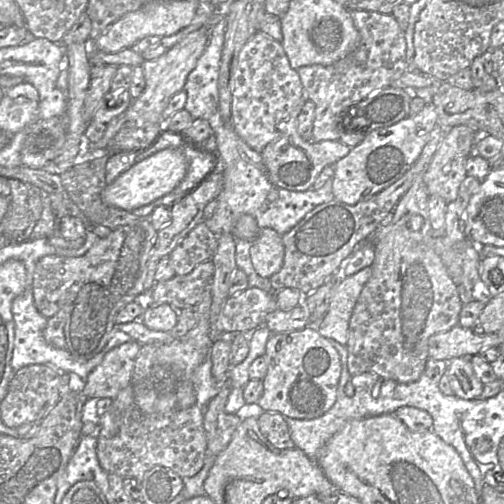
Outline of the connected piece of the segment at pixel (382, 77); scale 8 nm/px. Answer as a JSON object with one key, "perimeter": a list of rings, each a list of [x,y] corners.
{"perimeter":[[[350,11],[359,33],[357,47],[331,65],[313,64],[297,69],[305,97],[315,104],[312,141],[339,140],[345,133],[357,131],[349,126],[341,133],[338,115],[365,99],[369,94],[387,88],[406,71],[404,31],[391,14],[373,11]]]}

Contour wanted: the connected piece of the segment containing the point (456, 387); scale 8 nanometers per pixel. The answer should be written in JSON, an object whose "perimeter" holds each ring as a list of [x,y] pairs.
{"perimeter":[[[461,356],[448,361],[446,374],[454,394],[465,400],[477,399],[484,384],[476,377],[470,357]]]}

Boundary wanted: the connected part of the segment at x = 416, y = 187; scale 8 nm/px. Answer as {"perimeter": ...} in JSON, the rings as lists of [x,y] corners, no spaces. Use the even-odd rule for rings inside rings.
{"perimeter":[[[437,123],[434,128],[431,130],[431,132],[429,133],[429,138],[428,138],[428,141],[427,143],[425,144],[425,146],[423,147],[422,151],[421,151],[421,154],[420,156],[418,157],[418,159],[414,162],[413,164],[413,173],[414,173],[414,181],[411,185],[411,187],[405,192],[405,194],[400,198],[400,200],[398,201],[398,203],[396,204],[394,210],[390,213],[390,218],[389,220],[382,224],[376,231],[375,233],[372,235],[372,238],[371,241],[374,242],[374,261],[371,265],[371,268],[372,268],[372,274],[369,278],[369,280],[365,283],[364,287],[362,288],[361,290],[361,293],[357,299],[357,302],[355,304],[355,307],[353,309],[353,312],[352,312],[352,315],[351,315],[351,318],[350,318],[350,322],[349,322],[349,329],[348,329],[348,341],[347,341],[347,344],[346,344],[346,349],[347,349],[347,352],[348,352],[348,371],[351,375],[359,375],[359,374],[362,374],[362,373],[365,373],[365,372],[373,372],[373,373],[376,373],[378,374],[380,377],[382,377],[383,379],[390,379],[390,380],[394,380],[394,381],[397,381],[399,383],[411,383],[411,382],[414,382],[416,380],[419,379],[419,377],[424,373],[425,371],[425,367],[426,367],[426,363],[427,363],[427,360],[429,358],[429,355],[428,355],[428,349],[429,349],[429,338],[434,335],[434,334],[437,334],[437,333],[442,333],[442,332],[446,332],[448,330],[450,330],[451,328],[455,327],[458,325],[458,322],[459,322],[459,315],[460,315],[460,311],[461,311],[461,308],[463,306],[463,303],[460,299],[460,296],[459,296],[459,292],[458,292],[458,288],[457,286],[455,285],[455,283],[453,282],[453,280],[451,279],[448,271],[447,271],[447,268],[445,267],[445,265],[443,264],[441,258],[437,255],[437,253],[435,252],[435,239],[436,237],[438,236],[443,236],[443,235],[437,235],[435,233],[435,231],[432,229],[431,225],[430,225],[430,221],[429,221],[429,216],[428,216],[428,197],[429,197],[429,194],[427,192],[427,188],[426,188],[426,185],[424,183],[424,173],[434,155],[434,153],[436,152],[438,146],[440,145],[440,142],[442,141],[444,135],[445,135],[445,131],[446,130],[449,130],[449,129],[443,129],[440,127],[440,125]]]}

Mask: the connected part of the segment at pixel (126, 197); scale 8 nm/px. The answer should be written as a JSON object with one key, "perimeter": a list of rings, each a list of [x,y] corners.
{"perimeter":[[[168,148],[135,162],[111,184],[106,185],[101,193],[102,201],[111,207],[132,211],[147,205],[168,194],[183,179],[187,171],[187,162],[182,150]]]}

